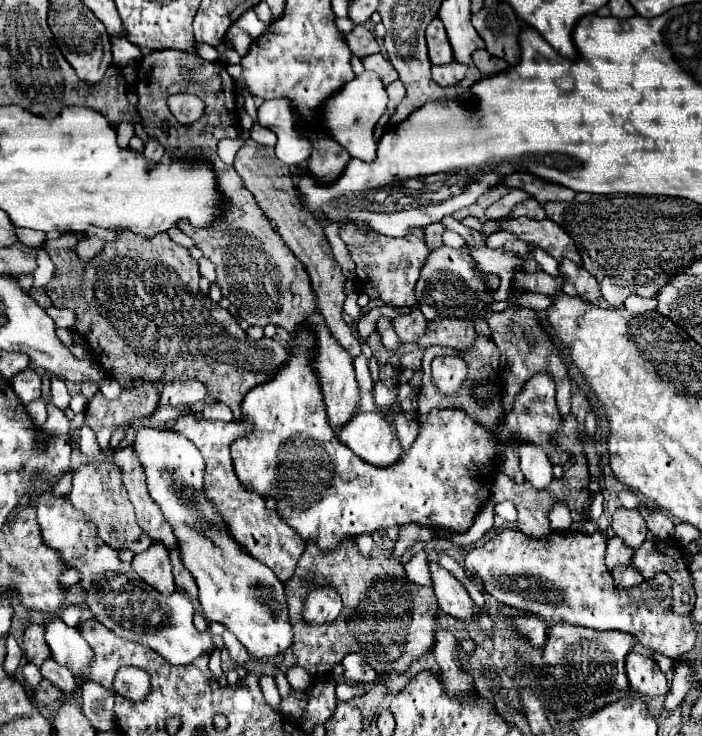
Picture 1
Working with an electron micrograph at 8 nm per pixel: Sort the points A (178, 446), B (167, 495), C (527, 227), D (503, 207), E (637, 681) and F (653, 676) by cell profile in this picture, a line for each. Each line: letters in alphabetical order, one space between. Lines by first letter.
A B
C
D
E F

